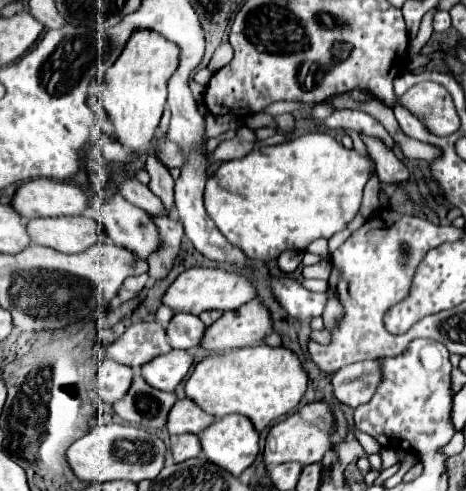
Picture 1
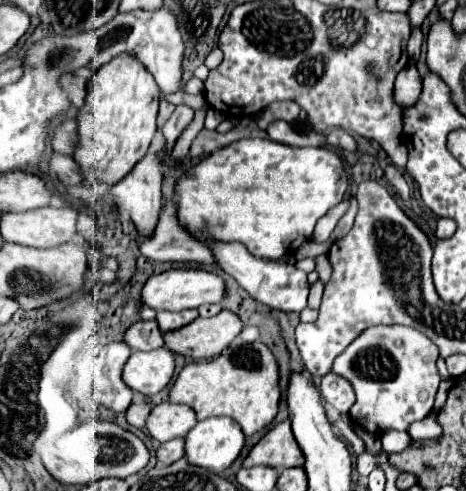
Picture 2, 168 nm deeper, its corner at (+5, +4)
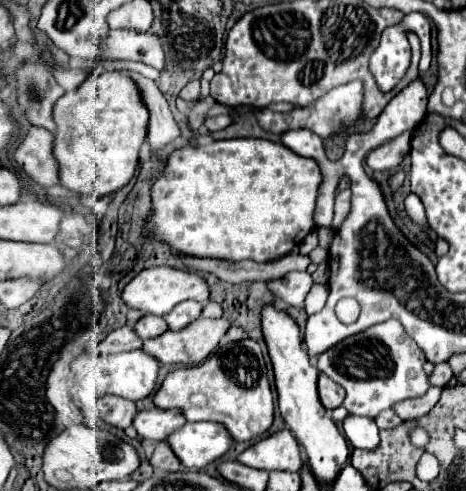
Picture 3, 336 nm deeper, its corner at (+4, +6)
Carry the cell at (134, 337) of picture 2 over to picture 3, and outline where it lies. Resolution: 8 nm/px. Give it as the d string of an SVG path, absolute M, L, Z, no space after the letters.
M145 314L137 324L135 324L135 332L137 336L145 342L149 338L155 338L159 334L163 334L167 330L167 324L165 320L161 320L161 316L155 316L155 314Z

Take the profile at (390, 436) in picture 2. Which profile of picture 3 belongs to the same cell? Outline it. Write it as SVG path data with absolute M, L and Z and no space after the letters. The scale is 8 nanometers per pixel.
M385 410L385 412L381 412L381 414L375 418L375 422L377 422L377 426L379 426L381 430L391 430L391 428L397 428L403 420L401 420L393 410Z

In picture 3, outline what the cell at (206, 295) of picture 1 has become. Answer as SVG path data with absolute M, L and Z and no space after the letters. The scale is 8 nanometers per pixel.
M155 266L139 272L123 290L123 300L129 308L137 308L141 312L151 312L157 316L163 316L171 312L179 302L185 300L197 300L197 302L207 302L209 300L209 284L193 272L187 270L175 270L169 266Z

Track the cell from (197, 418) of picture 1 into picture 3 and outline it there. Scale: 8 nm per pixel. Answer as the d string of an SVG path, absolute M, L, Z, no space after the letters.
M151 408L137 412L133 426L141 438L149 438L155 442L167 440L175 428L181 428L185 424L185 416L181 410L163 410L163 408Z

